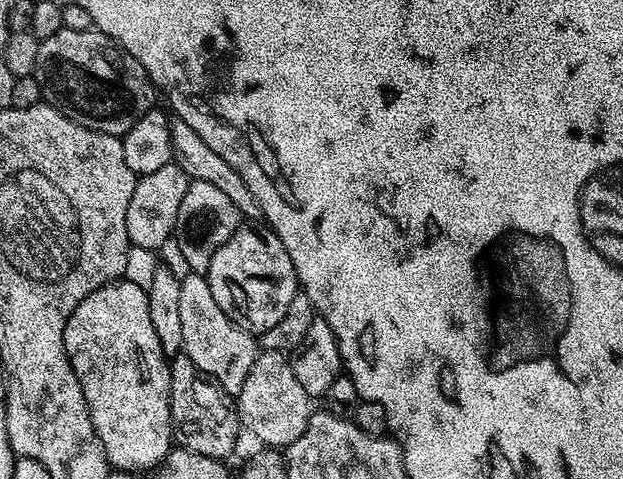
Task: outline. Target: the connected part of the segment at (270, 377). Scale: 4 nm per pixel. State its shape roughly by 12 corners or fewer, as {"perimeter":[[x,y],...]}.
{"perimeter":[[258,352],[235,402],[242,428],[284,449],[311,397],[288,356]]}

